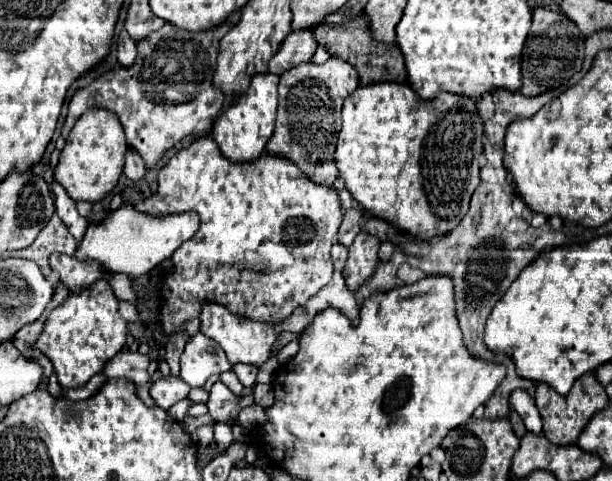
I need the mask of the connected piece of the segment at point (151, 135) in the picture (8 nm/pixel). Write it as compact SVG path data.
M164 25L160 31L150 35L150 39L142 39L142 43L136 43L138 57L134 67L116 67L114 71L102 75L96 79L90 87L78 91L68 107L68 117L62 127L62 137L66 139L74 127L74 123L90 109L106 109L114 113L126 133L126 143L130 149L138 151L144 159L146 167L152 169L158 165L162 155L172 149L176 143L180 143L188 135L204 137L212 131L214 119L224 109L224 95L210 83L216 67L216 55L218 47L196 47L196 33L182 31L174 25Z

